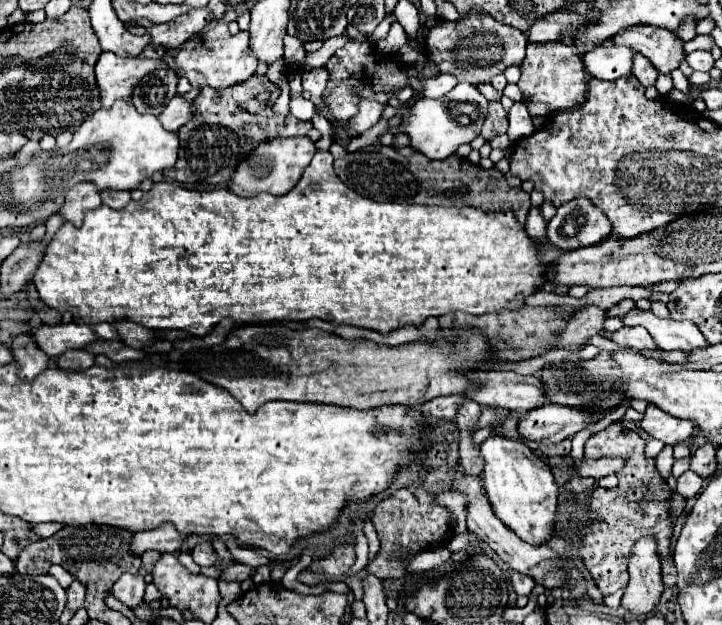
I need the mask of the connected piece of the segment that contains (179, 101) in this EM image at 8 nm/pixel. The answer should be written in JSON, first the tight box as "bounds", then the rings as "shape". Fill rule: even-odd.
{"bounds":[158,96,192,130],"shape":[[[174,96],[164,108],[164,112],[158,116],[158,120],[162,122],[162,126],[166,126],[166,130],[178,130],[186,122],[190,122],[190,114],[192,100],[186,100],[184,96]]]}

